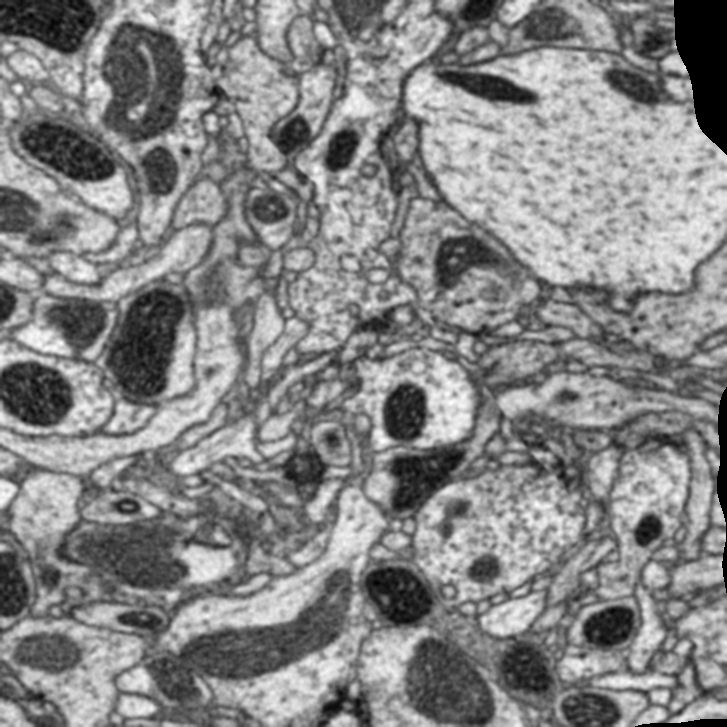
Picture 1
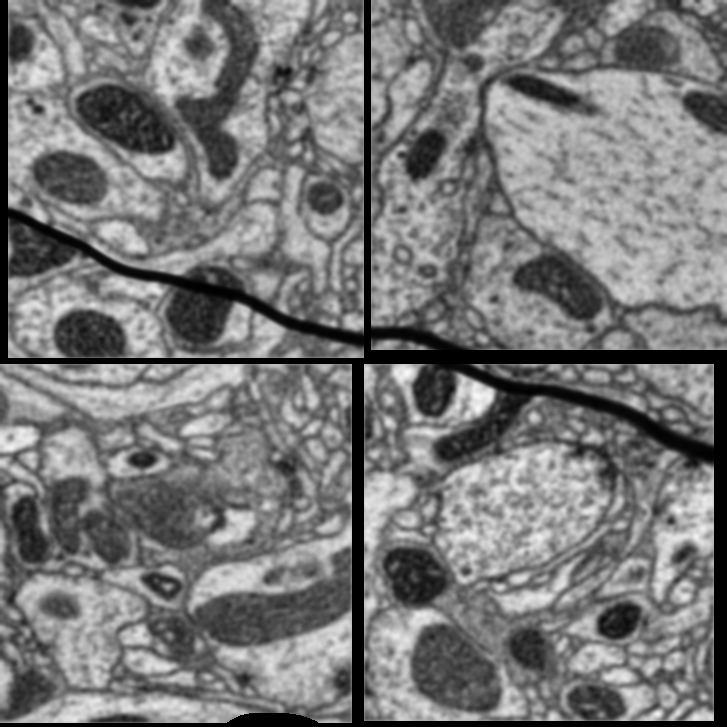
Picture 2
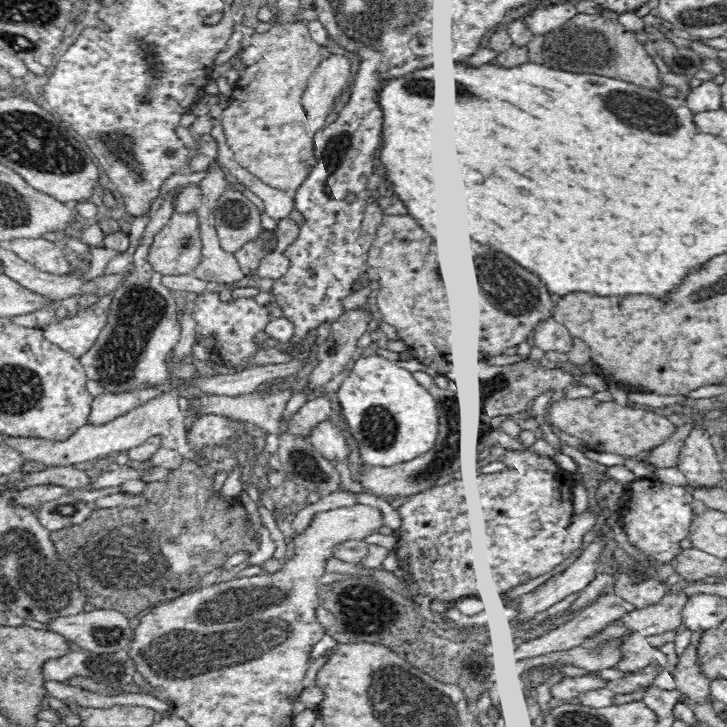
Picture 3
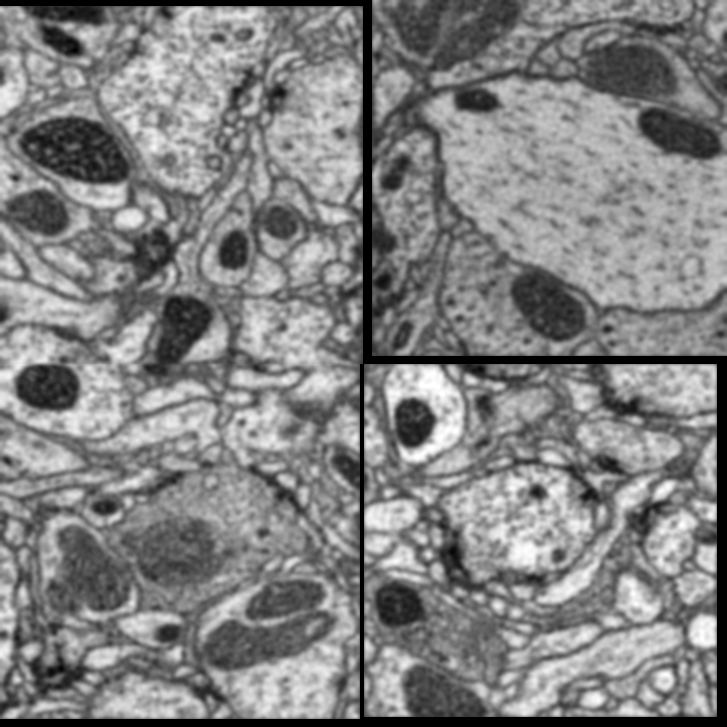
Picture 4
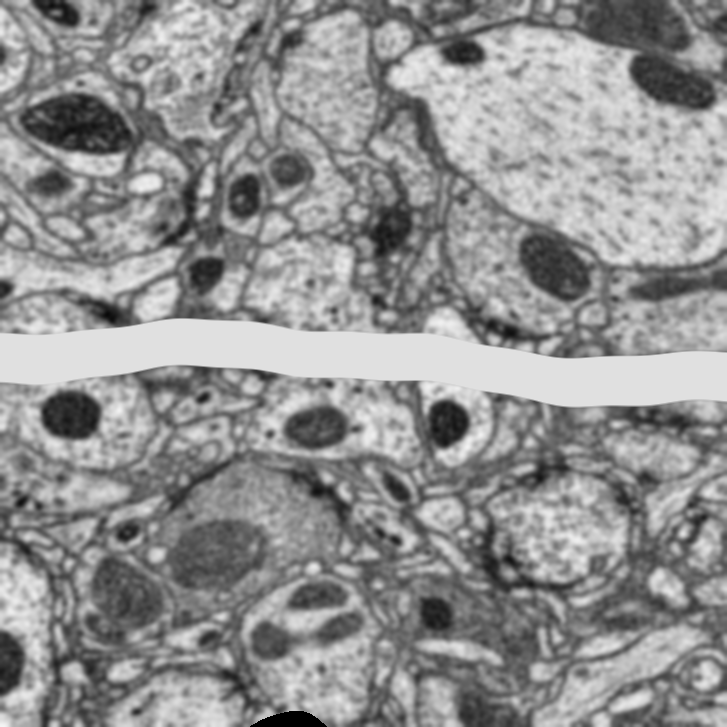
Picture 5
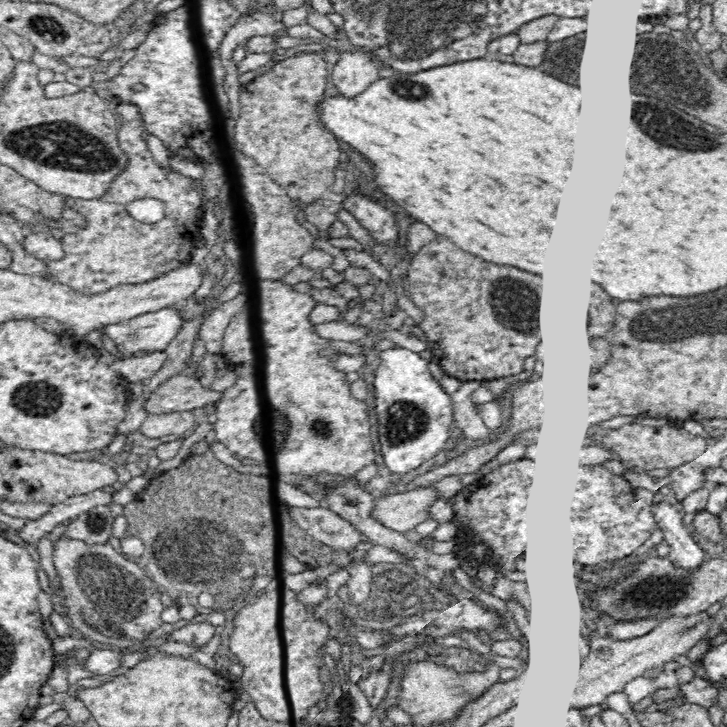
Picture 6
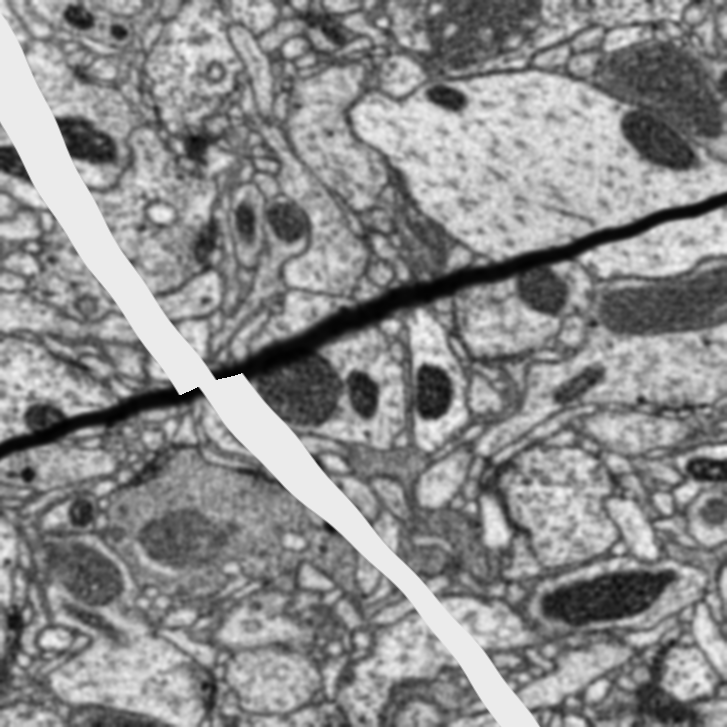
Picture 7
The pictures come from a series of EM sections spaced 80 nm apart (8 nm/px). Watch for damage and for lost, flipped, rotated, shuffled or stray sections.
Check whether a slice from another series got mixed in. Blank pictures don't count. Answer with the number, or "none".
none

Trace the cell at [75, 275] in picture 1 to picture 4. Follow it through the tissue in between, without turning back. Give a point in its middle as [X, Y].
[71, 263]

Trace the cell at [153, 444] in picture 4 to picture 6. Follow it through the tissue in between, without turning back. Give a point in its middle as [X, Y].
[174, 423]

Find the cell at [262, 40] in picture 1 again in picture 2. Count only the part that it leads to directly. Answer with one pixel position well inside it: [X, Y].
[375, 5]

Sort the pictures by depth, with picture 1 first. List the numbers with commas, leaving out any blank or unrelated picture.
1, 2, 3, 4, 5, 6, 7

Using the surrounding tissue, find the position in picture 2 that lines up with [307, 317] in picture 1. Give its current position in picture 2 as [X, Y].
[357, 315]

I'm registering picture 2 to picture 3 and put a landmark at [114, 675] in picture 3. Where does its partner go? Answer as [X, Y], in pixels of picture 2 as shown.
[177, 634]

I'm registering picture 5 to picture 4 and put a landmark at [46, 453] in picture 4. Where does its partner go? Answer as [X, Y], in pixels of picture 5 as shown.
[72, 485]

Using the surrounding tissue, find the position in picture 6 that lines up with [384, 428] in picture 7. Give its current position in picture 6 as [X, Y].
[349, 457]

